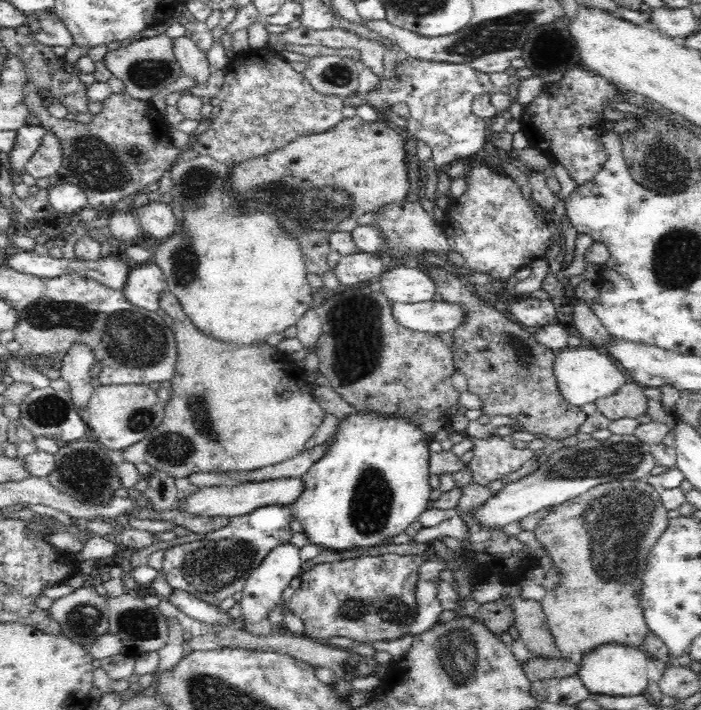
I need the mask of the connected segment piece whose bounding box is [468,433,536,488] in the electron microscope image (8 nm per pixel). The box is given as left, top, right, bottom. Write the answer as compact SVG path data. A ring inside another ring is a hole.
M493 433L487 439L469 437L473 442L472 458L468 466L472 471L473 483L486 488L492 480L500 480L502 476L518 470L535 456L530 447L516 448L511 438Z

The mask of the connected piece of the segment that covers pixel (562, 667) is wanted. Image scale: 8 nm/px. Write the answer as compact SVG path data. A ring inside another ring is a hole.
M531 656L522 668L530 682L537 680L560 679L577 674L578 665L570 660L552 660Z

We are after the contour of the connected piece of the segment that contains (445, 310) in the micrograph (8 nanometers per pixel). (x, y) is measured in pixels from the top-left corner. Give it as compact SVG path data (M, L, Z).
M429 300L423 303L389 305L393 322L409 331L426 332L432 335L446 333L456 328L466 312L460 306L442 301Z

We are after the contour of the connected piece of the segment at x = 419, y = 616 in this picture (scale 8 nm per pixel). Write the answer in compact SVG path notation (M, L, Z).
M419 580L416 585L416 614L405 634L413 636L432 628L440 621L443 614L442 603L436 596L436 583L434 581Z

